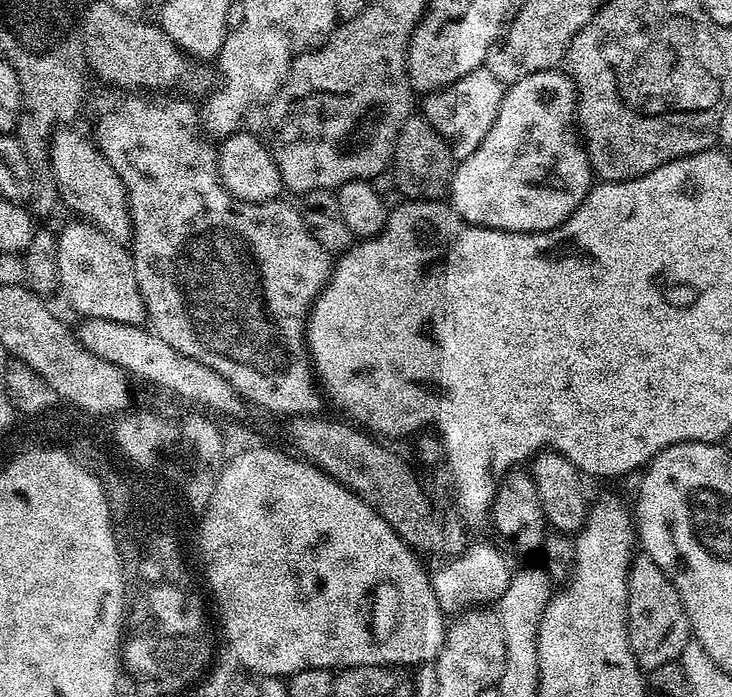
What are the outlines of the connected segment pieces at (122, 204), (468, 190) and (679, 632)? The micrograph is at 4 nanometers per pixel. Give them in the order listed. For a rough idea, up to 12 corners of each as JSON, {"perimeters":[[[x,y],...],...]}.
{"perimeters":[[[65,126],[51,168],[61,203],[120,243],[129,200],[100,148]],[[567,71],[507,85],[455,165],[467,224],[548,232],[593,187]],[[646,554],[628,568],[628,637],[642,670],[692,636],[682,598]]]}

